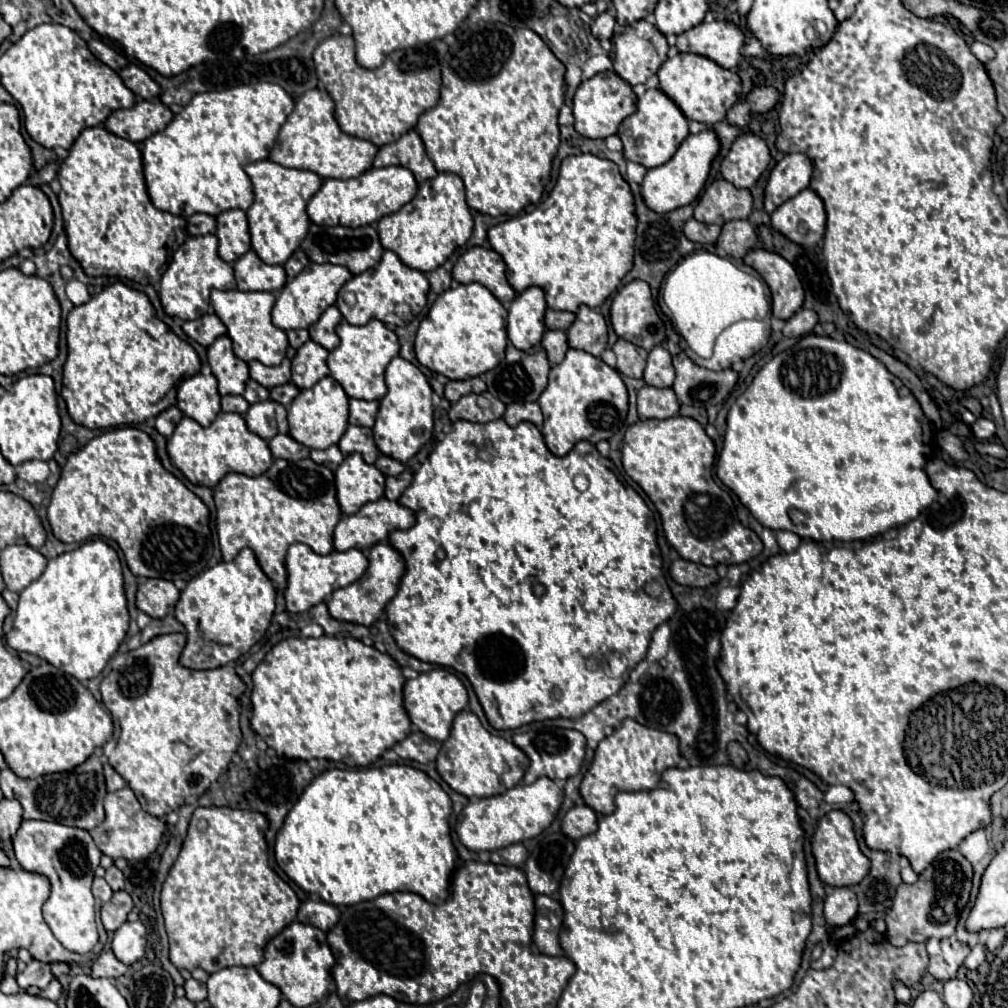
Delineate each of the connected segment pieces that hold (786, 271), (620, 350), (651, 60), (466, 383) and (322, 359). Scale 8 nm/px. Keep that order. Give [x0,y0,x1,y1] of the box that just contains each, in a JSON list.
[[744,250,804,320],[612,338,648,378],[610,20,668,86],[444,380,474,402],[292,340,328,390]]

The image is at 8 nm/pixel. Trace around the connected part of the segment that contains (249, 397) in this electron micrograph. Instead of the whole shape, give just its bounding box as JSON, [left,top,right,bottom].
[242,380,268,404]

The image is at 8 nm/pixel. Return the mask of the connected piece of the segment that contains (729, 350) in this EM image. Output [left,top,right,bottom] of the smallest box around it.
[686,320,770,370]

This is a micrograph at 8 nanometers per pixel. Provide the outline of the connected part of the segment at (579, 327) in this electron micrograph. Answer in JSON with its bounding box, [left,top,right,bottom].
[566,306,608,356]

